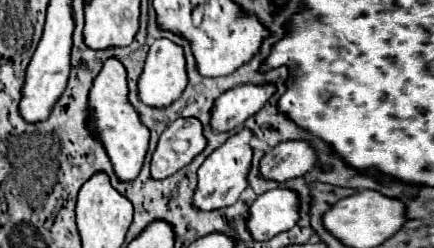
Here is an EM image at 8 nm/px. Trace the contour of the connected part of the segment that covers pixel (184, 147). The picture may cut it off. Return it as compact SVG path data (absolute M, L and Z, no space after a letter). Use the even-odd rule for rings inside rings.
M178 118L174 120L160 136L158 146L152 154L150 172L154 180L168 178L180 168L190 164L196 154L206 146L202 134L202 124L196 118Z

